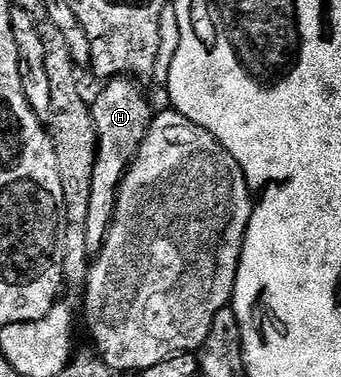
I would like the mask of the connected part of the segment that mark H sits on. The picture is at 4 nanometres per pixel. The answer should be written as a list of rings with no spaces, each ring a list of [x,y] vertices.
[[[117,77],[107,80],[104,88],[96,95],[96,100],[91,100],[90,106],[94,117],[94,129],[96,130],[96,160],[94,161],[94,178],[90,188],[90,213],[86,217],[86,245],[89,249],[99,249],[104,244],[106,233],[112,224],[116,198],[120,182],[124,179],[132,159],[138,153],[138,149],[144,144],[144,138],[154,118],[154,110],[148,104],[148,99],[135,87],[133,80],[128,77]]]

